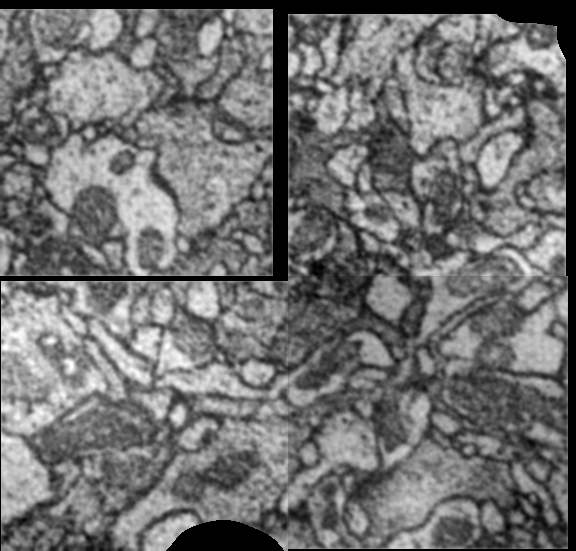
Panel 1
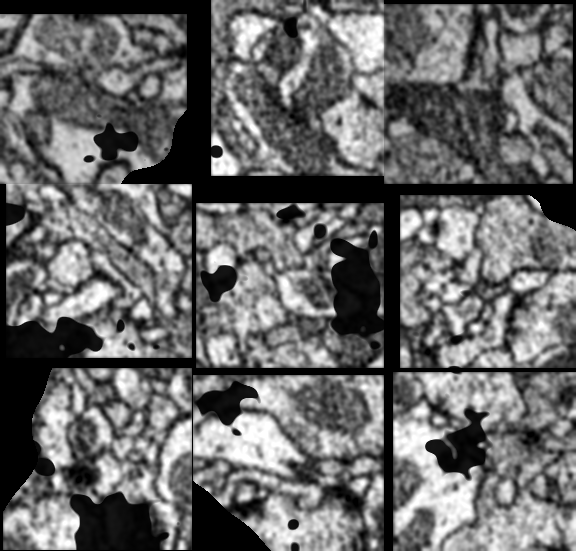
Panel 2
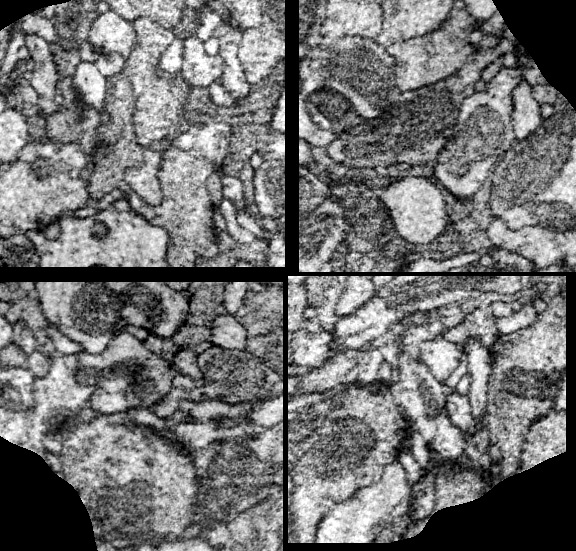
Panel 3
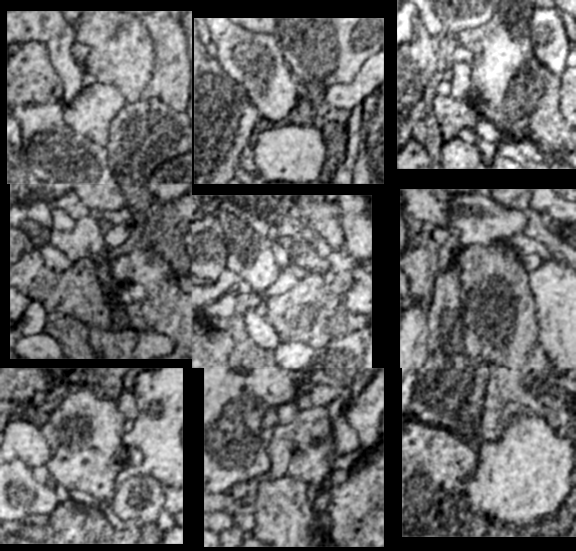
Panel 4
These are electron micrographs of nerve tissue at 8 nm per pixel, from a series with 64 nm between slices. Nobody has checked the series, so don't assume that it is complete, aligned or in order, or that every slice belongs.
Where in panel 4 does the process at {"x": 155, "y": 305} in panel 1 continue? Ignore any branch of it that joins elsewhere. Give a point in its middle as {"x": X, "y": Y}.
{"x": 320, "y": 394}

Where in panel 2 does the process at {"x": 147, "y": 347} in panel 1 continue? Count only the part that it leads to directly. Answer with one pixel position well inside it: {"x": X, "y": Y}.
{"x": 524, "y": 52}

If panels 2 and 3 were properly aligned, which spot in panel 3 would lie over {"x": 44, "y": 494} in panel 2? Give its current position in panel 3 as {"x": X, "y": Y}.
{"x": 56, "y": 458}

